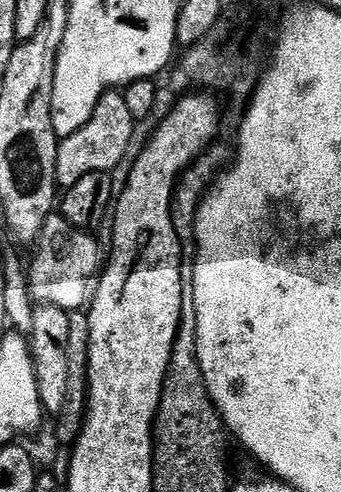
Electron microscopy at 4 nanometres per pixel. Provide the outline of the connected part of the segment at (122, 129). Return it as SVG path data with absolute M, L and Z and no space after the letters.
M108 92L99 98L93 116L73 136L62 139L57 152L55 165L55 181L66 188L77 184L81 176L89 176L93 172L115 172L123 162L131 141L135 138L137 121L130 115L124 95L119 92Z

